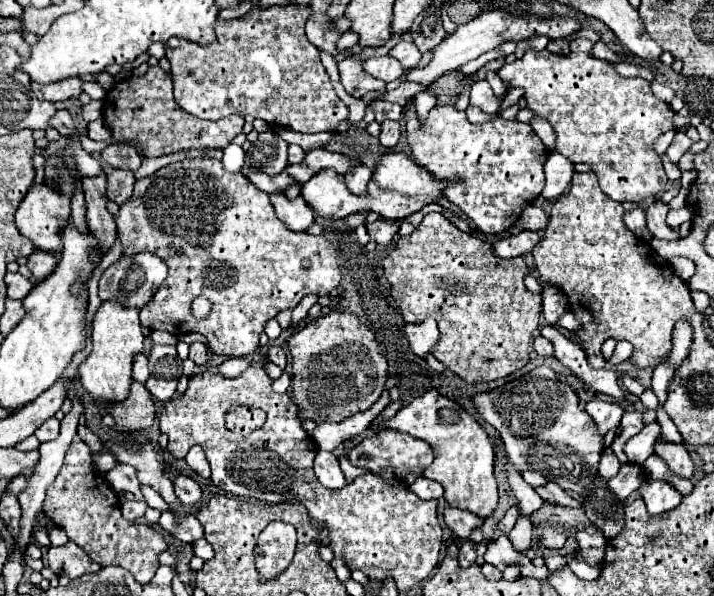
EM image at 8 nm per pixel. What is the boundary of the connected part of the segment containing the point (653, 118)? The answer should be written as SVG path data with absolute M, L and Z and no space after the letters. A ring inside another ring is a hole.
M575 38L571 42L571 52L565 56L555 56L547 50L527 50L523 58L505 64L499 70L499 76L509 82L511 86L525 88L527 106L547 118L557 134L557 152L569 158L571 162L585 162L591 166L591 170L599 178L601 190L617 202L633 200L641 202L645 198L655 198L667 188L667 174L663 170L659 154L651 148L651 140L661 136L663 132L671 130L671 118L673 110L659 100L651 88L649 82L643 78L623 78L607 60L597 60L593 56L593 44L587 38Z

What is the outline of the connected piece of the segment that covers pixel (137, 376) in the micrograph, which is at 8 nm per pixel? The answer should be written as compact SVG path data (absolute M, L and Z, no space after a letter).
M137 354L133 360L133 380L137 382L147 382L149 376L149 368L147 368L147 356Z

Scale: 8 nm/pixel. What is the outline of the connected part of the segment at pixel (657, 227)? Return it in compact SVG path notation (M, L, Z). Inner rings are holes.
M655 200L649 208L647 208L647 226L651 230L651 234L655 238L663 238L663 240L677 240L679 238L679 232L671 230L667 224L665 224L665 216L669 212L669 206L661 200Z

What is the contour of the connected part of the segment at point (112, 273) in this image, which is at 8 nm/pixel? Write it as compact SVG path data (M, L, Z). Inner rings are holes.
M139 252L135 256L121 256L115 264L111 264L103 272L103 276L99 280L99 298L101 300L117 300L121 304L141 308L153 298L155 288L161 286L165 276L167 276L167 264L151 252Z

